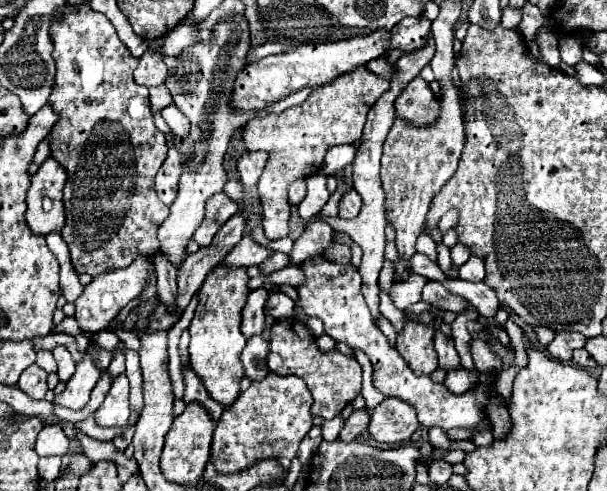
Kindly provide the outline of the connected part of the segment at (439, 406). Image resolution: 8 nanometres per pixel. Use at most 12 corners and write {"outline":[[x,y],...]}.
{"outline":[[301,266],[295,308],[361,348],[373,384],[423,426],[475,428],[487,386],[461,396],[415,376],[373,324],[355,266]]}

